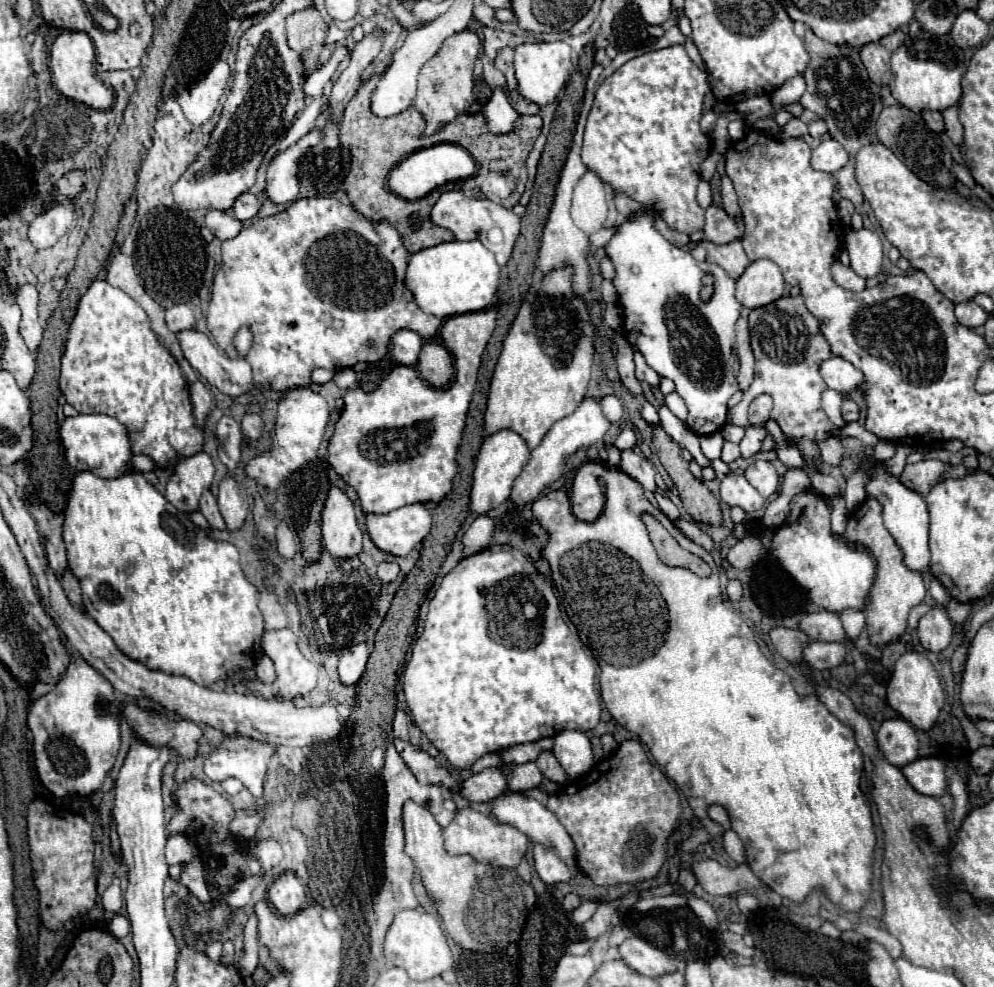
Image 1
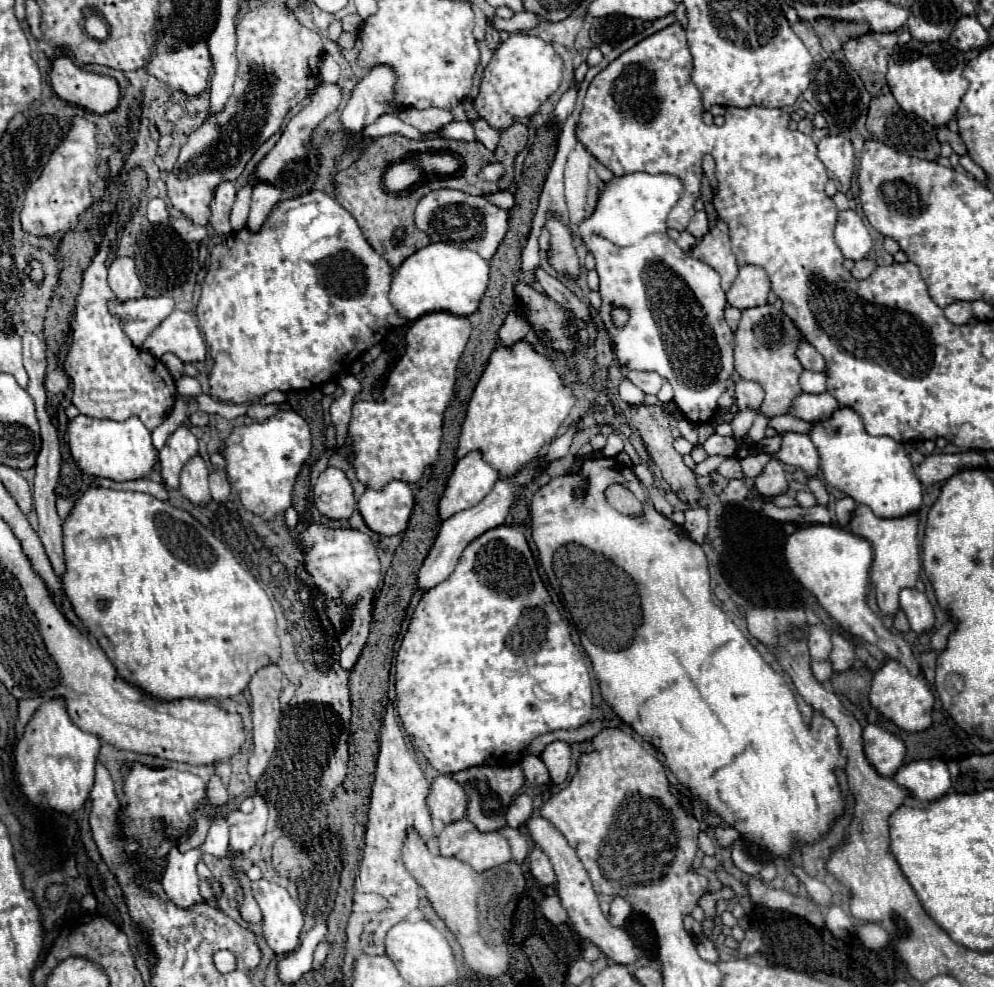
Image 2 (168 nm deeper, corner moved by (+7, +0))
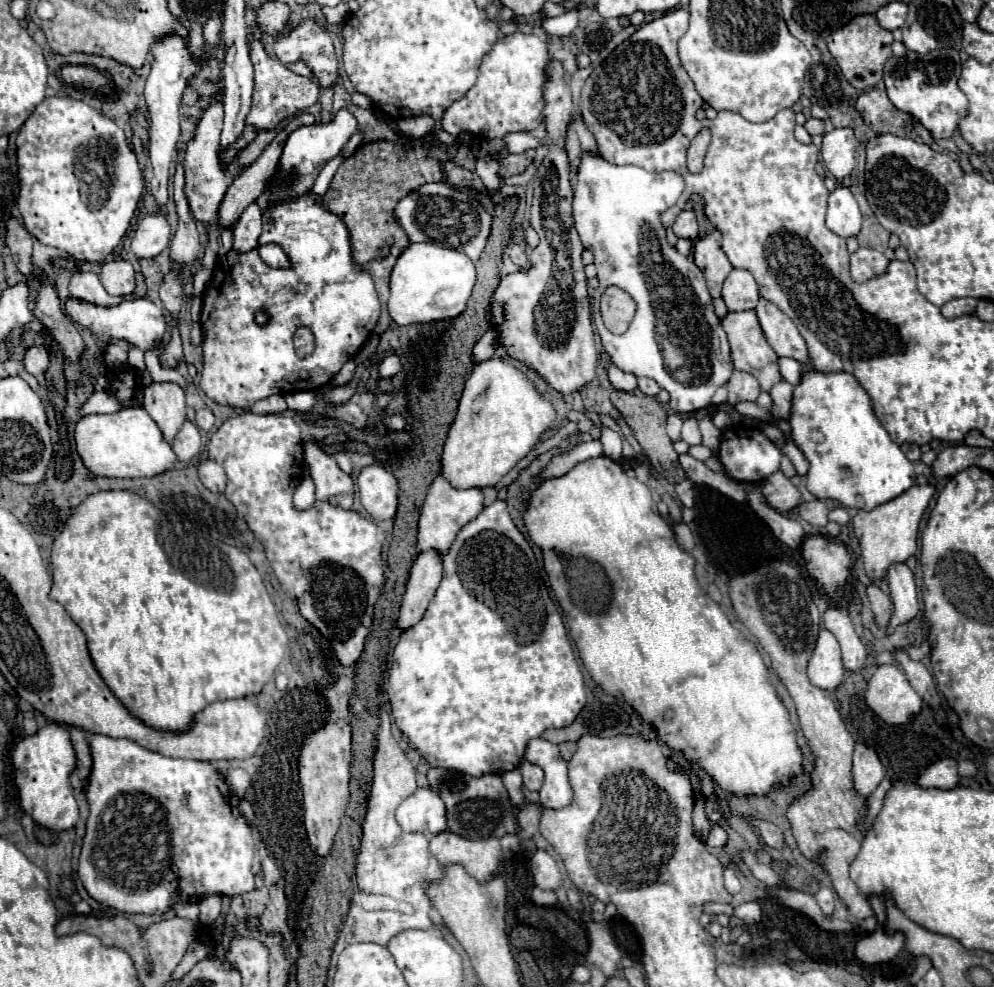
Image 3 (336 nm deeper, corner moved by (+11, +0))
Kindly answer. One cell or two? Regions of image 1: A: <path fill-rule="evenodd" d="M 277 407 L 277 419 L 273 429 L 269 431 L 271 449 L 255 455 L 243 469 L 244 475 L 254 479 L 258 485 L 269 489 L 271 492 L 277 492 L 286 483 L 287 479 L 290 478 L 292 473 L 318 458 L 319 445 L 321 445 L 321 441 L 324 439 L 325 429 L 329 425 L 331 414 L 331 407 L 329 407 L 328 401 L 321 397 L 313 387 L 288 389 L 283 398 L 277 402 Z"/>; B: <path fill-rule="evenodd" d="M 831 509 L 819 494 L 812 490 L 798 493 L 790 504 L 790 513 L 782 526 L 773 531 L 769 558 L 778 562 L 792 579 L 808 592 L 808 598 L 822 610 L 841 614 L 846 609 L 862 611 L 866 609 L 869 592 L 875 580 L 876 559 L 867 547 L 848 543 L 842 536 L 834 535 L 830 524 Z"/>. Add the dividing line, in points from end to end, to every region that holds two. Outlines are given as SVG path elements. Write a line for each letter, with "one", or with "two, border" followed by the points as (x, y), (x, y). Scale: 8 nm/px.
A: one
B: one

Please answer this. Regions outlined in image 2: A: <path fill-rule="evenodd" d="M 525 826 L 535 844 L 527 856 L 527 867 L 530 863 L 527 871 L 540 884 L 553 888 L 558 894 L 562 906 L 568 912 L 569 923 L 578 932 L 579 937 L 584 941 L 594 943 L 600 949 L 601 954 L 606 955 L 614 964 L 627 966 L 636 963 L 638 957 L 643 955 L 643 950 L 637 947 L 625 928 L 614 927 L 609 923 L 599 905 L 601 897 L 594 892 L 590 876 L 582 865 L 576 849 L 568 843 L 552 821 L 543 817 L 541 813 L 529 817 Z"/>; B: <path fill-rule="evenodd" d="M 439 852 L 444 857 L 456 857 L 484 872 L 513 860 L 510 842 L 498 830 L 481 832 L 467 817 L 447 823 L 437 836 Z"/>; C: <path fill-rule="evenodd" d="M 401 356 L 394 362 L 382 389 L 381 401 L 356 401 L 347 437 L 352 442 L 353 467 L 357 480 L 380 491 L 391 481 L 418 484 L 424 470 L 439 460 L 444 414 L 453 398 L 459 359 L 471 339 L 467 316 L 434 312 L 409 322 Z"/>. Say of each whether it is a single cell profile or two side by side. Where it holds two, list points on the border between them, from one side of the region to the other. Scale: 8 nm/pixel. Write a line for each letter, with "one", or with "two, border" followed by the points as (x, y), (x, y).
A: two, border (535, 846), (547, 856), (553, 866), (556, 880), (553, 888)
B: one
C: one

